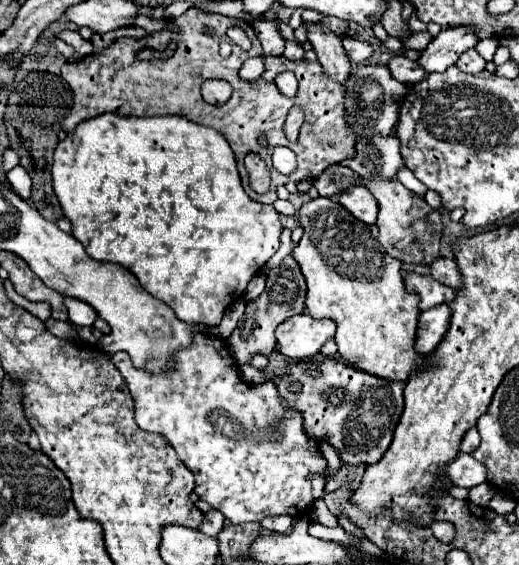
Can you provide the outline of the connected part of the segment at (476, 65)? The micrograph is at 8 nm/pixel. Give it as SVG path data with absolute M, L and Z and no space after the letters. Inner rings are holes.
M475 48L467 50L467 52L457 60L457 68L463 70L463 72L467 72L467 74L483 72L483 70L485 70L485 64L487 64L487 62L483 60L483 56L481 56Z

